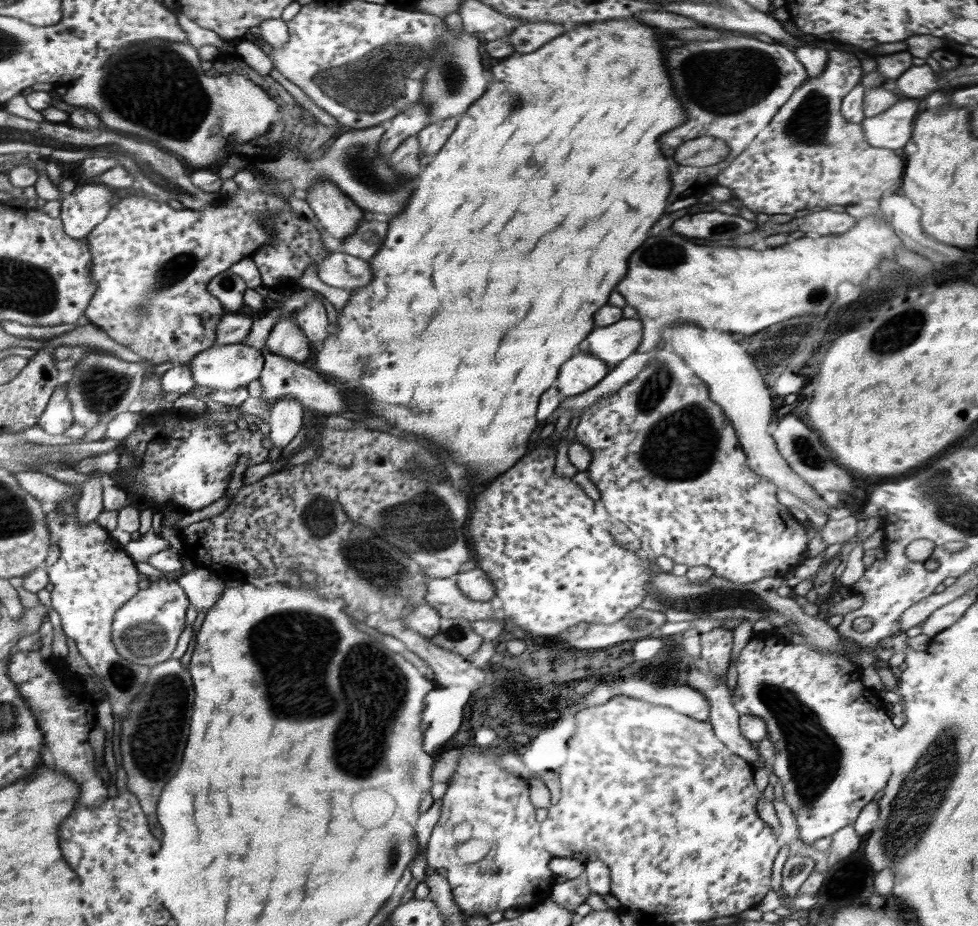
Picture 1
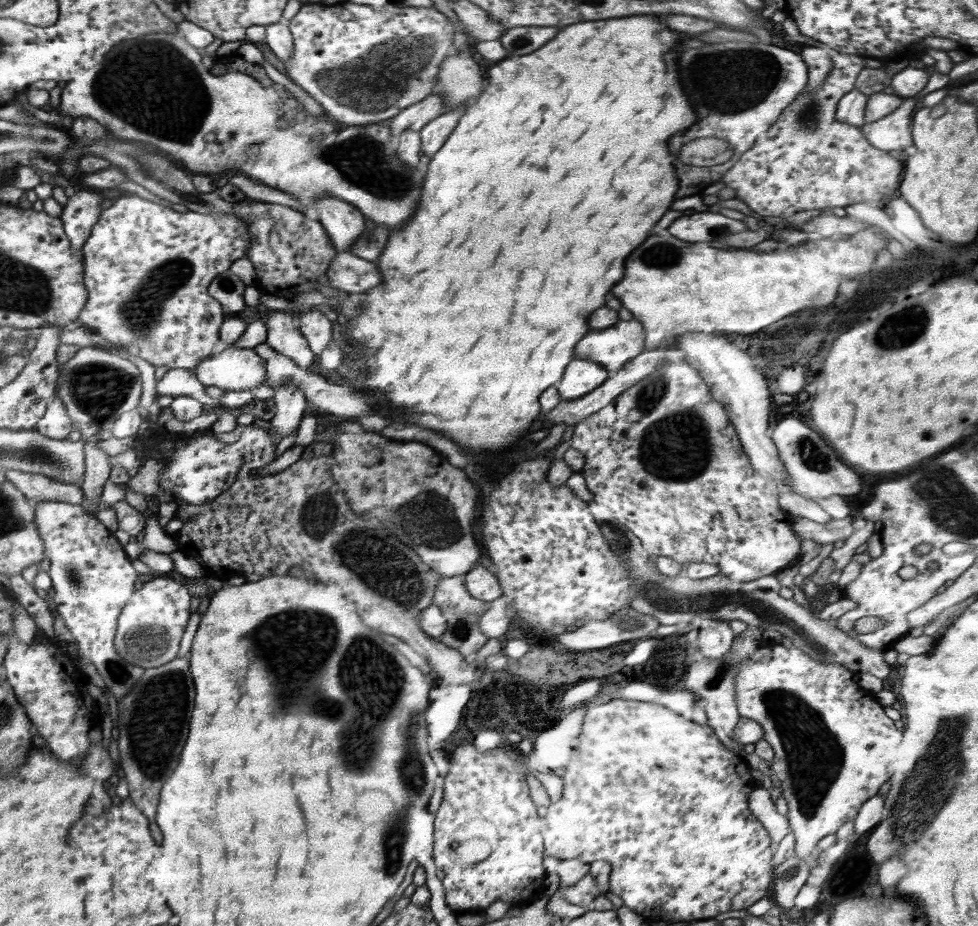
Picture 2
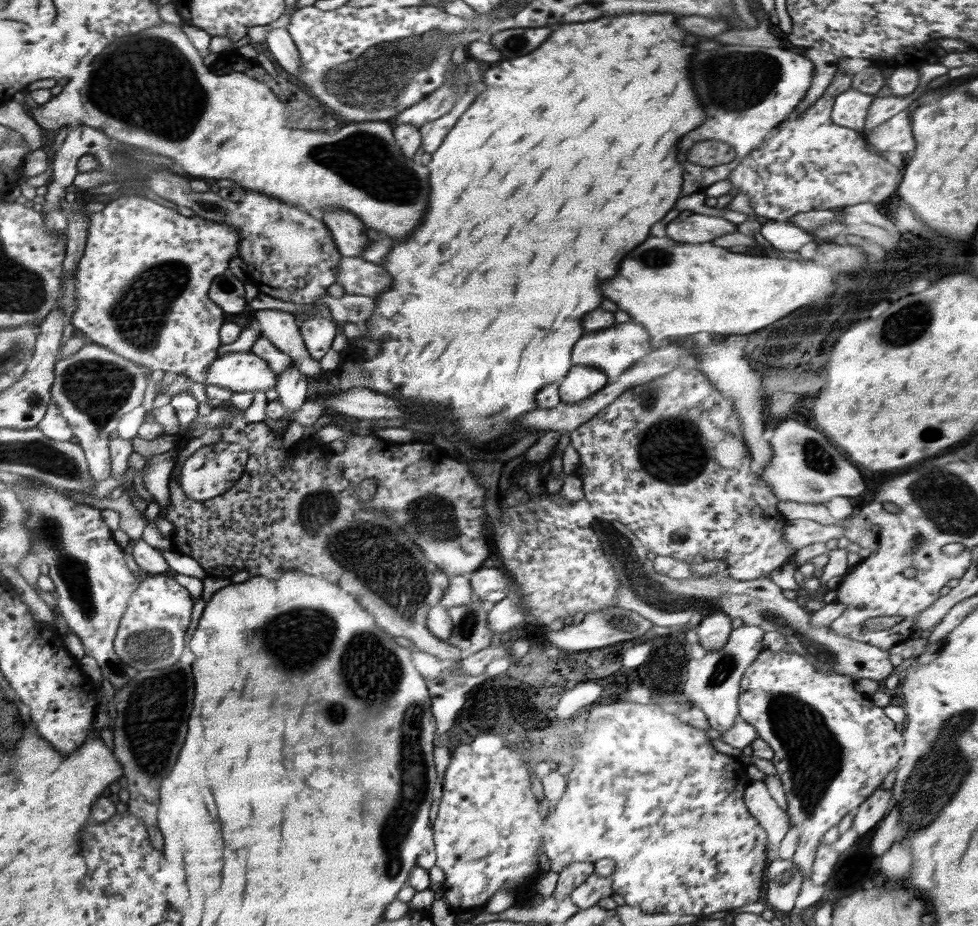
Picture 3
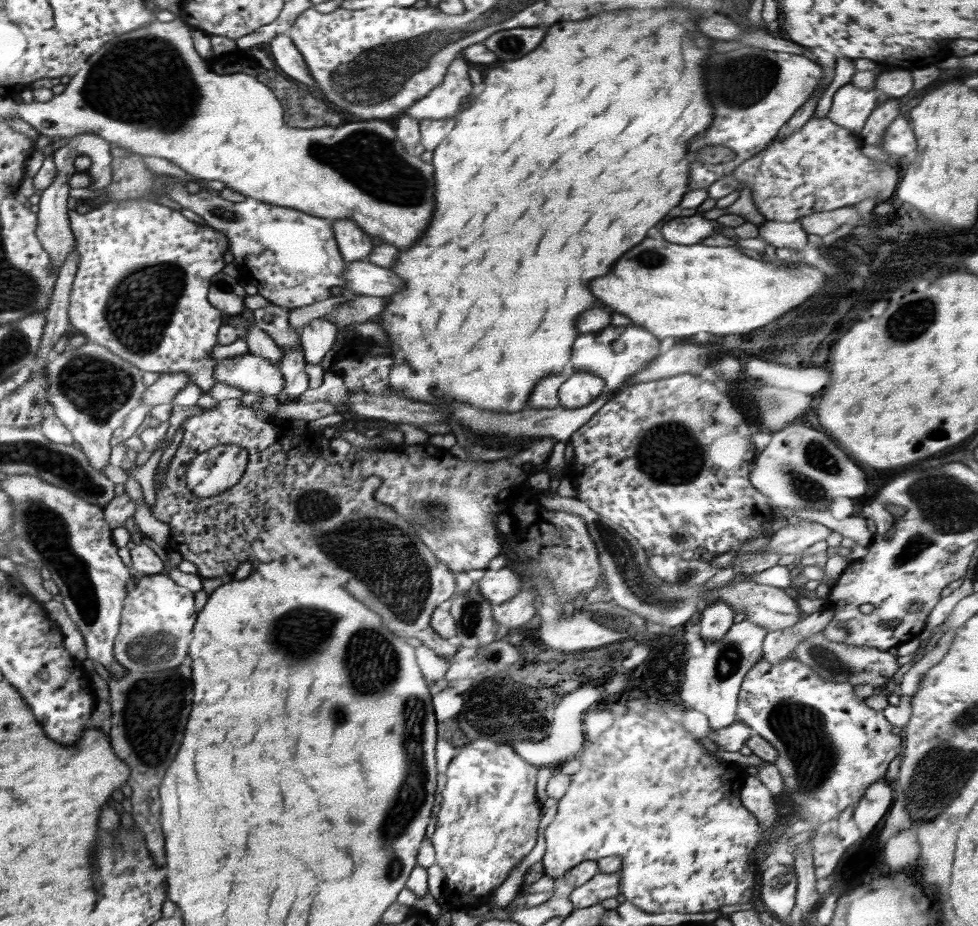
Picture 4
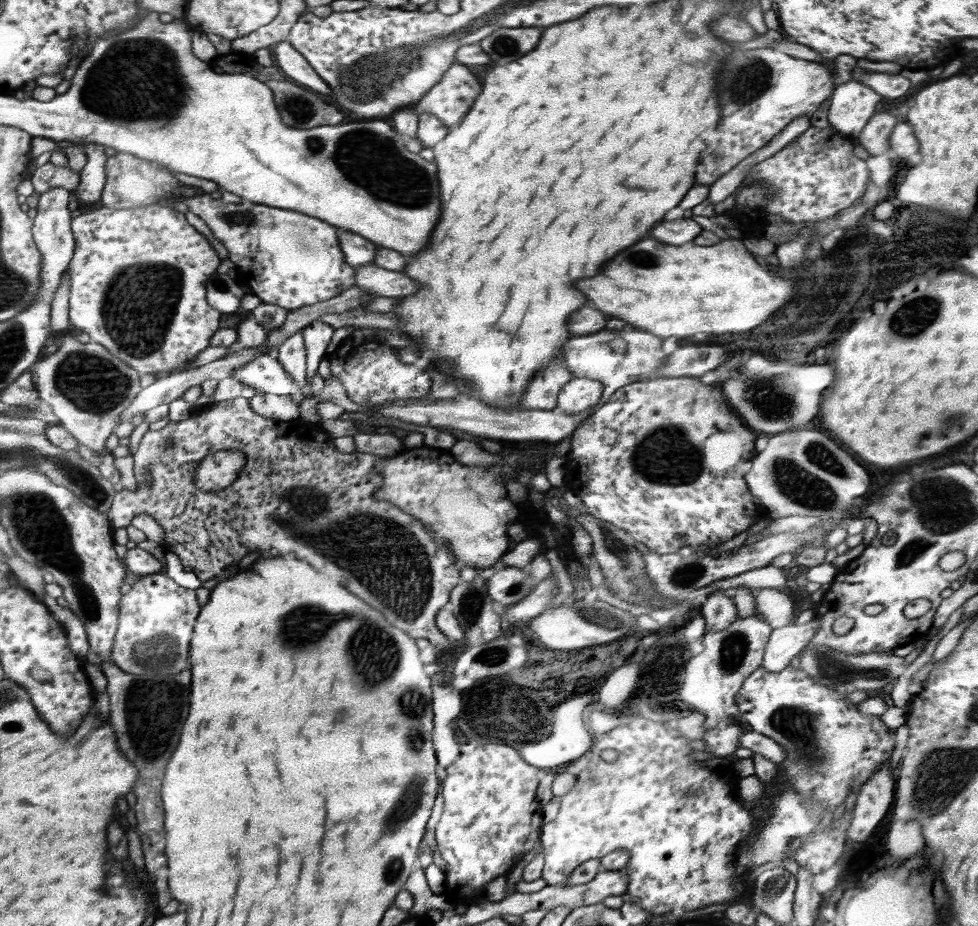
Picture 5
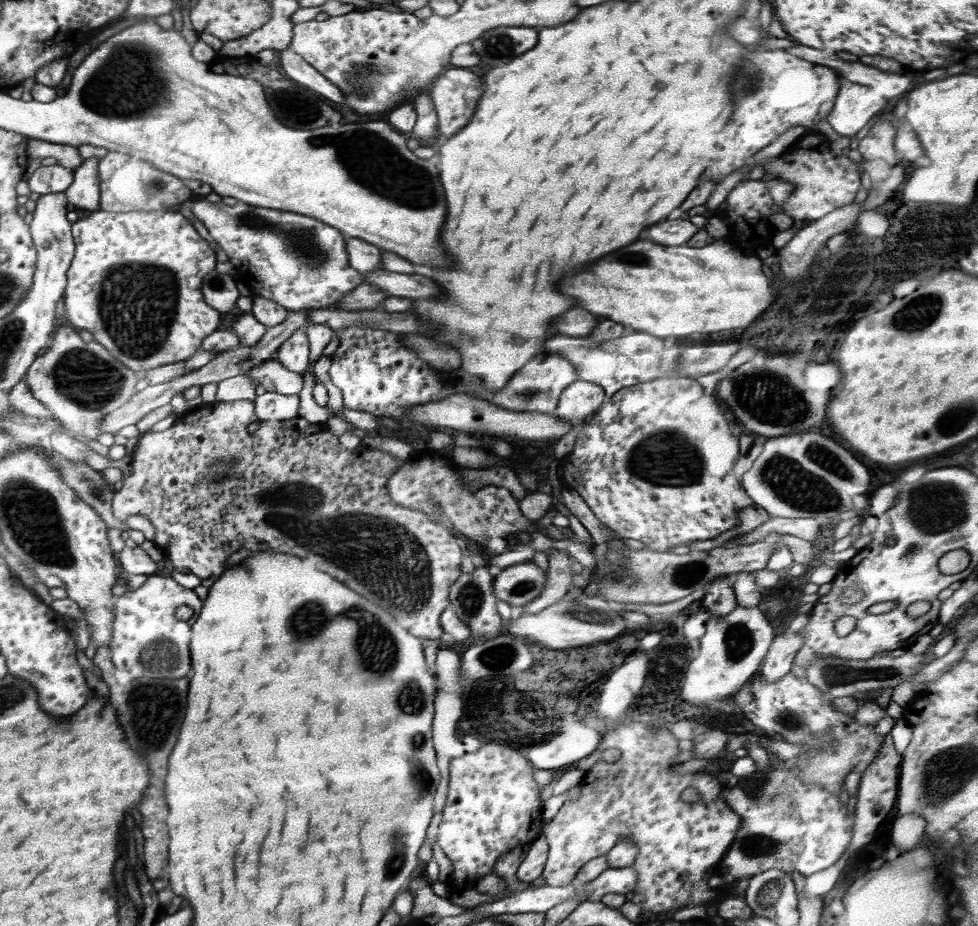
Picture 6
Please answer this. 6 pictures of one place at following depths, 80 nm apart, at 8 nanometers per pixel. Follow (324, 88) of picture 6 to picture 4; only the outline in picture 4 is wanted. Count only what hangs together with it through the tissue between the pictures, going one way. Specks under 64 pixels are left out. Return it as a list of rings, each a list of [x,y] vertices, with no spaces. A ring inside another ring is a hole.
[[[286,33],[275,36],[270,42],[270,48],[272,56],[274,56],[273,62],[280,70],[286,72],[288,76],[296,78],[298,82],[304,82],[310,88],[316,88],[315,80],[311,77],[304,57]]]

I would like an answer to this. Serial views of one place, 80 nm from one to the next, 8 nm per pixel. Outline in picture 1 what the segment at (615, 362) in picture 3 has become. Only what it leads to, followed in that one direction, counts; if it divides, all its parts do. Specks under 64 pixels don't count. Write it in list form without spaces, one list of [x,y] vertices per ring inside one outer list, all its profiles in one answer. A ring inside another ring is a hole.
[[[624,318],[590,332],[577,350],[597,356],[612,368],[634,354],[641,341],[642,322],[636,318]]]

